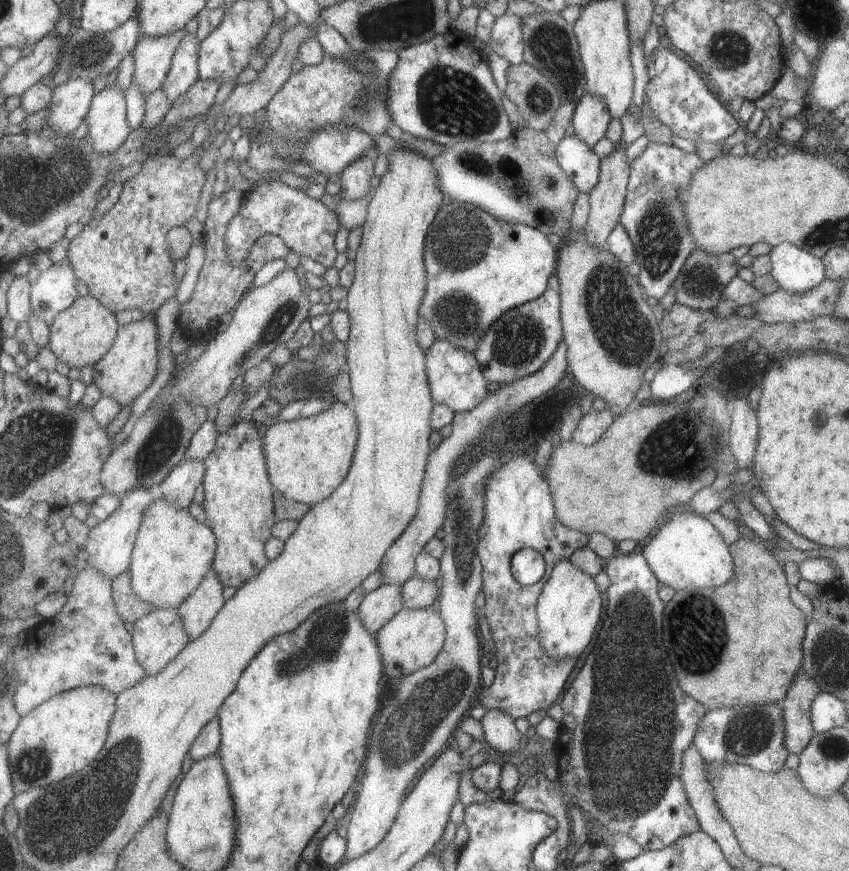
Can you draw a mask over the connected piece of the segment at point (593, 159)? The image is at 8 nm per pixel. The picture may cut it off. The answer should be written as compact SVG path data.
M566 136L557 146L560 164L576 182L581 192L589 193L597 186L601 174L601 157L580 136Z

